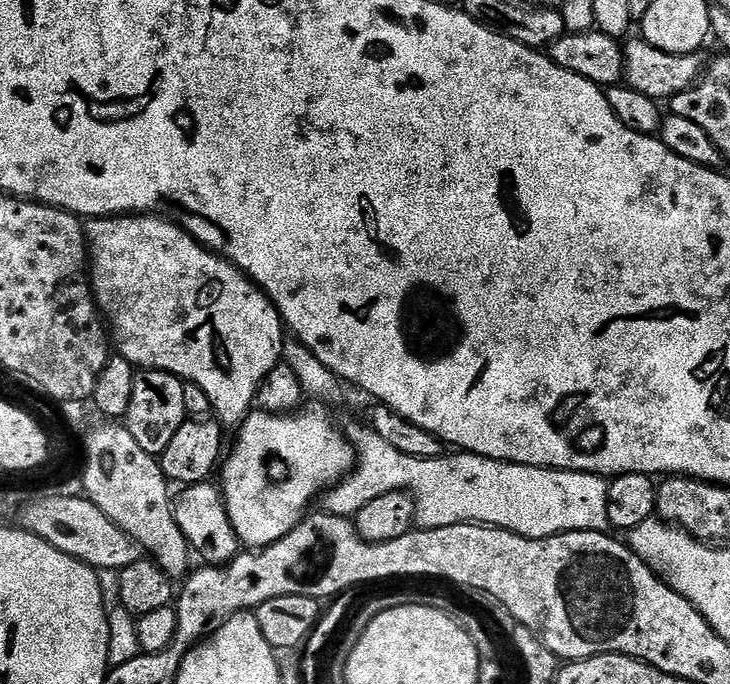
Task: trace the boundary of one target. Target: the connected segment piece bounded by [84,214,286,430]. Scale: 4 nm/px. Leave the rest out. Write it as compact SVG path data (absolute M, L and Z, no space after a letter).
M163 215L97 216L85 223L84 236L88 240L92 293L96 295L96 307L100 309L103 319L110 329L115 351L119 355L125 356L137 369L169 372L194 386L202 386L206 398L210 398L210 406L215 419L219 420L225 429L232 430L243 424L248 413L253 411L256 395L260 393L260 387L266 374L270 374L270 370L274 370L274 366L281 363L284 354L286 329L284 321L280 318L279 310L272 305L272 299L246 273L238 270L229 260L224 259L216 252L203 248L185 228L180 227L175 220L165 218Z

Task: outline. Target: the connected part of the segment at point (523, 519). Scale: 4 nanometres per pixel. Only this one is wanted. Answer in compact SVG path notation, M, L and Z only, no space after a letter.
M348 420L342 424L344 436L356 451L356 466L344 477L343 515L352 518L370 498L391 492L409 492L416 504L416 524L420 528L441 528L459 524L482 524L490 528L504 528L531 540L541 540L556 536L560 532L602 532L609 527L606 514L609 481L592 472L565 472L559 468L531 468L521 464L511 464L505 460L491 460L485 456L475 456L473 452L445 454L433 460L410 458L395 446L390 446L370 426Z

